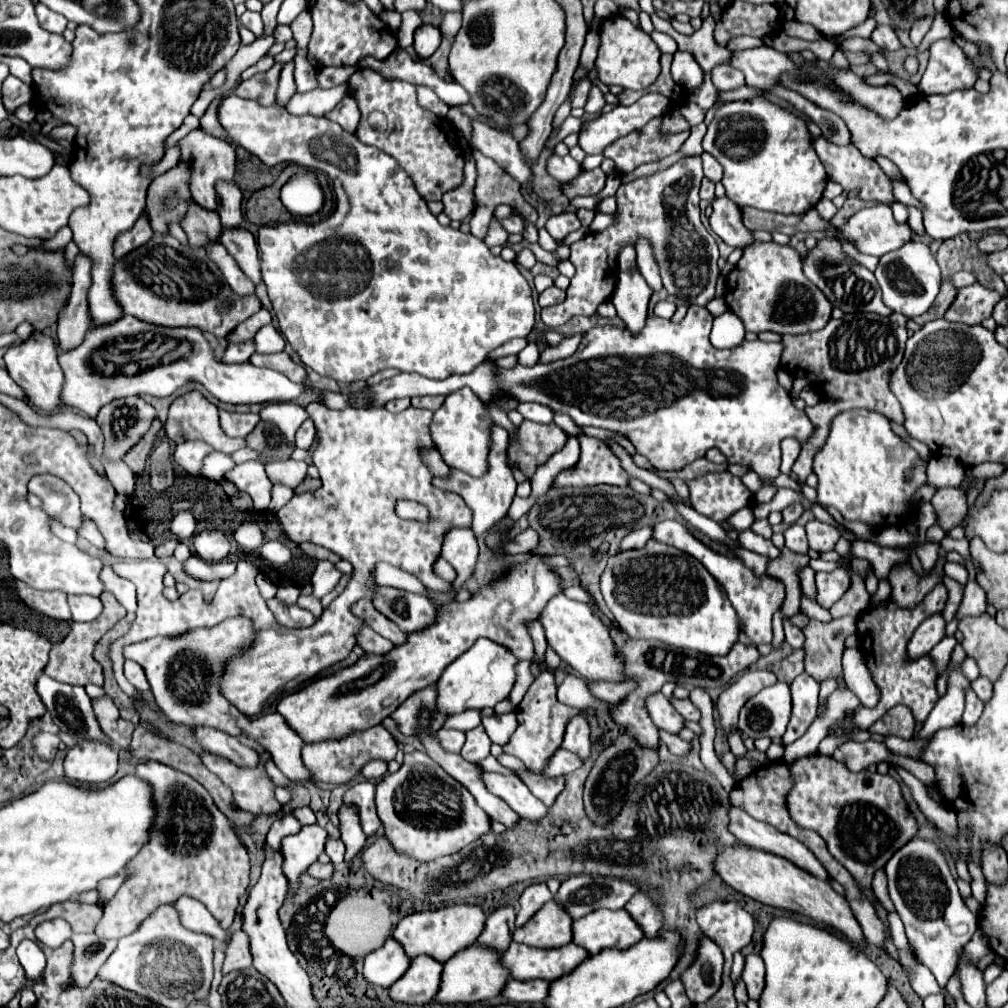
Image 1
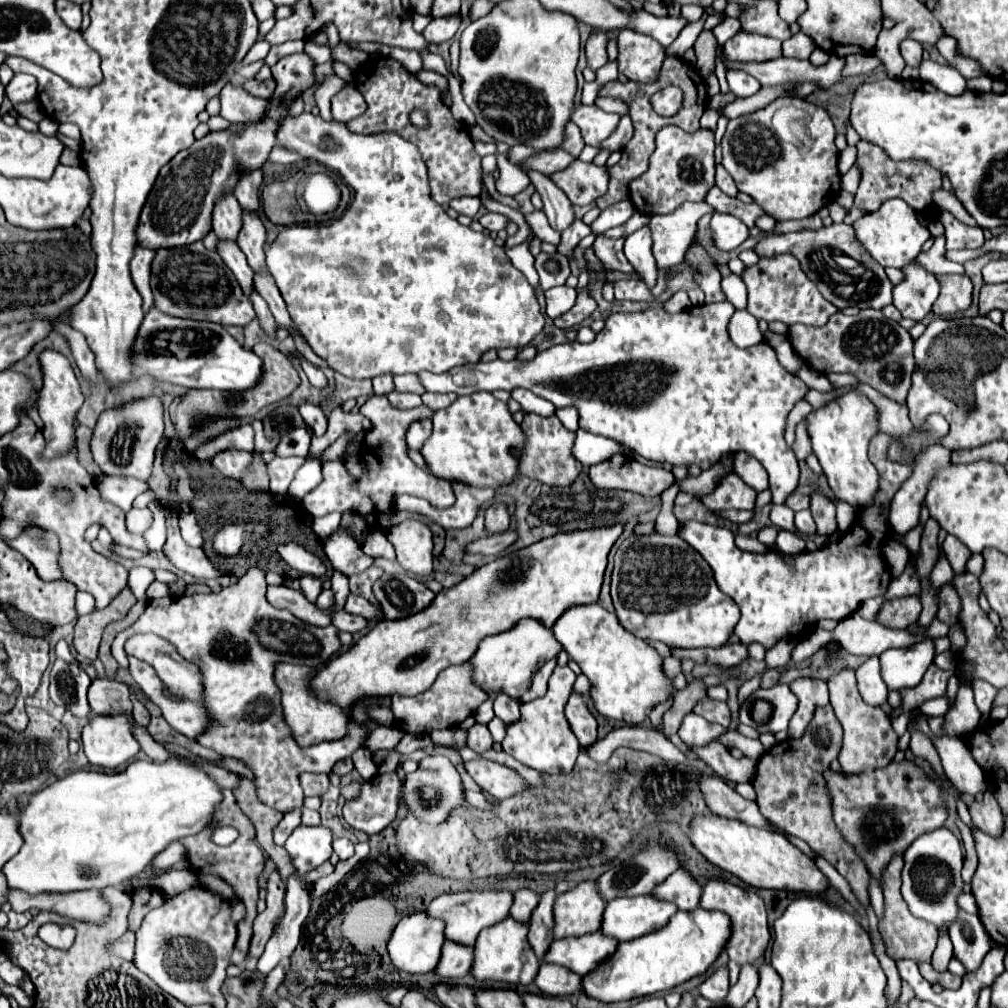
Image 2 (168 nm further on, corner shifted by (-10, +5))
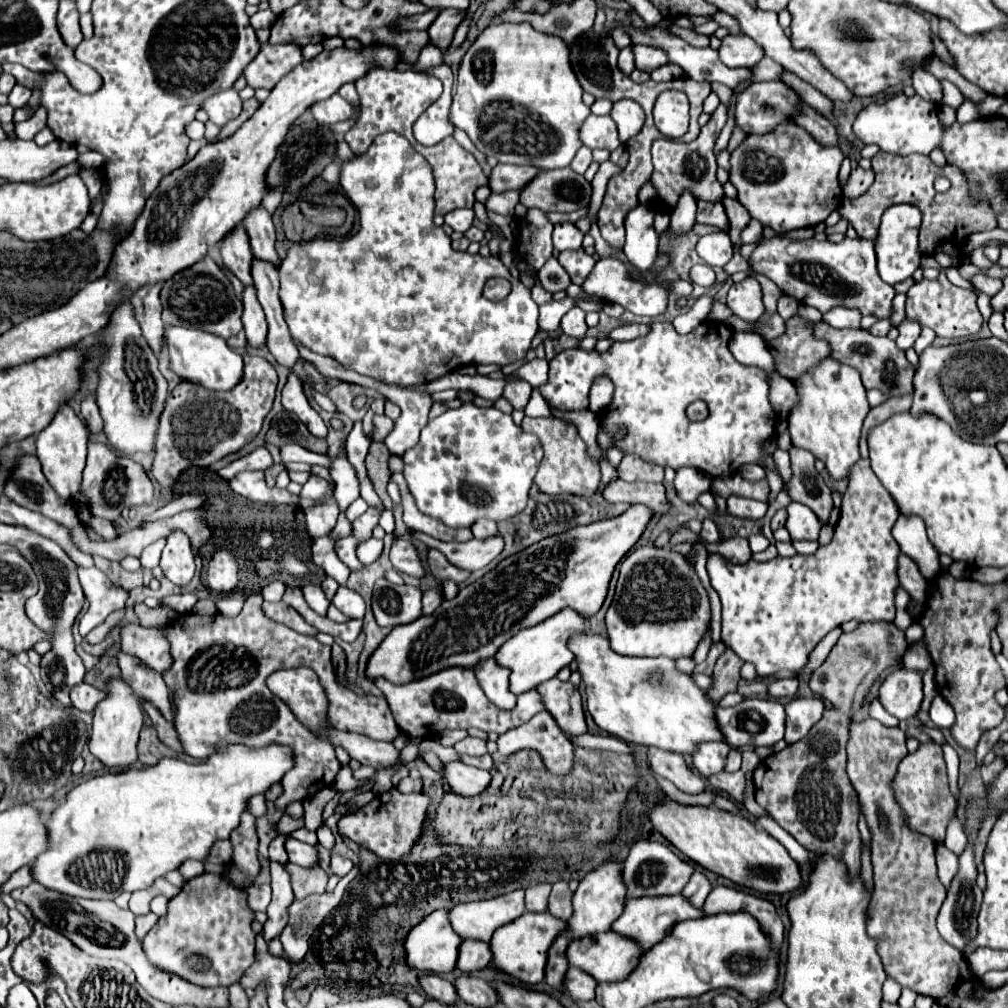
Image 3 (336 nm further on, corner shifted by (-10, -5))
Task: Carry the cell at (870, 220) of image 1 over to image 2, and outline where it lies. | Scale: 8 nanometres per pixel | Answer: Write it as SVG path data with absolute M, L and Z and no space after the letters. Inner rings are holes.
M889 199L885 201L877 211L865 213L861 219L853 223L857 241L871 253L871 257L883 265L883 267L903 267L903 263L909 263L915 259L923 247L923 243L929 239L927 227L923 227L915 211L903 201L903 199Z

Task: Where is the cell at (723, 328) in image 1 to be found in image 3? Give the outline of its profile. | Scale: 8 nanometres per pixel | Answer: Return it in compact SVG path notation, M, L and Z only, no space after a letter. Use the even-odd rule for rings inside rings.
M735 333L729 341L729 351L743 365L755 365L765 371L775 371L773 357L765 341L755 333Z

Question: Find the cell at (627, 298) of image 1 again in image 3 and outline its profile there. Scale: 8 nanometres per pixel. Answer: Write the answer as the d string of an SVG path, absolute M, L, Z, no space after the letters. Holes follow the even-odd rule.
M637 205L625 217L627 241L623 253L639 271L651 269L657 257L657 233L653 229L655 209L651 205Z

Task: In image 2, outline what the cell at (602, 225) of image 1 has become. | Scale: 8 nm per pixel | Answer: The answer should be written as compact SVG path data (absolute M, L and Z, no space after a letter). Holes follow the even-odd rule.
M685 202L683 207L673 211L671 215L655 215L649 221L651 237L653 237L653 257L659 269L671 269L683 261L685 249L693 243L697 221L705 213L715 210L705 202Z

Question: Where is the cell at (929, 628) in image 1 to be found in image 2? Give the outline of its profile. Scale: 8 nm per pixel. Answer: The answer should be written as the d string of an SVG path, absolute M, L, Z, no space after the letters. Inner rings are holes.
M925 637L923 641L903 647L903 649L887 649L881 659L881 675L889 689L901 691L905 687L915 687L927 667L933 663L935 657L935 639Z

